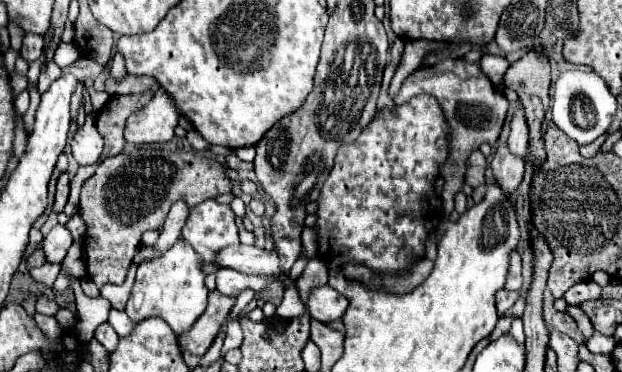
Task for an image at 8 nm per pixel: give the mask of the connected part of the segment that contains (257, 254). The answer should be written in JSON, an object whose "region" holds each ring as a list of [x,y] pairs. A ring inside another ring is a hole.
{"region":[[[243,244],[227,246],[225,250],[221,250],[215,264],[221,268],[241,270],[245,274],[257,272],[257,274],[279,275],[282,272],[277,250],[269,252],[257,246],[243,246]]]}

